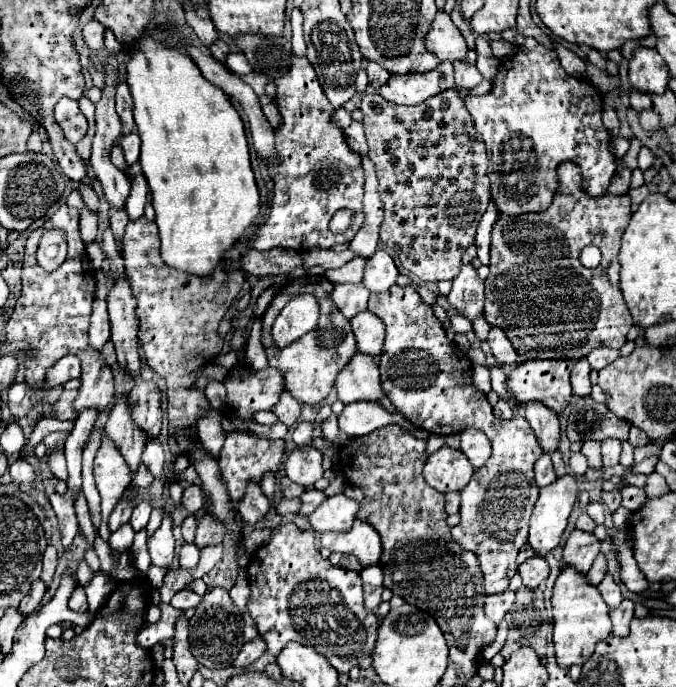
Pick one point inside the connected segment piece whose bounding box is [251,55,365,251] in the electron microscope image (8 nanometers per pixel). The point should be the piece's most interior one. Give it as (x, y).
(320, 174)

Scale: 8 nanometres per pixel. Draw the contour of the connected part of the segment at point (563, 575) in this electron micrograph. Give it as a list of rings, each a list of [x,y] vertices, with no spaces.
[[[563,565],[563,569],[559,571],[559,577],[553,587],[551,603],[553,603],[553,619],[555,619],[553,641],[555,641],[557,663],[561,667],[583,665],[585,659],[593,653],[595,643],[611,633],[607,603],[603,601],[597,587],[589,583],[587,573],[573,569],[573,565]]]

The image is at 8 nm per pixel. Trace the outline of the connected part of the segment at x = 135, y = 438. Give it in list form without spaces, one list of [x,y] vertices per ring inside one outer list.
[[[125,395],[113,405],[109,421],[105,425],[105,435],[115,443],[115,447],[119,449],[119,453],[123,455],[123,459],[131,469],[131,477],[135,477],[141,465],[141,455],[145,451],[147,437],[141,435],[141,431],[137,431],[133,423],[129,423],[129,409],[125,403]]]

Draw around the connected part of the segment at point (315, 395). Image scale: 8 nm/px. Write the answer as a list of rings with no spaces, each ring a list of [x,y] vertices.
[[[297,279],[291,283],[291,293],[313,293],[319,299],[321,305],[321,319],[317,329],[309,331],[309,335],[297,339],[295,343],[291,343],[285,349],[277,349],[273,345],[271,339],[271,329],[267,329],[267,311],[263,315],[263,337],[261,343],[265,347],[269,365],[279,369],[285,377],[285,389],[301,403],[305,405],[317,405],[321,403],[329,391],[333,389],[335,377],[341,373],[341,369],[353,359],[353,355],[357,353],[357,343],[355,343],[355,335],[349,327],[349,319],[331,303],[331,291],[333,291],[333,283],[327,279],[317,279],[317,281],[309,281],[309,279]]]

